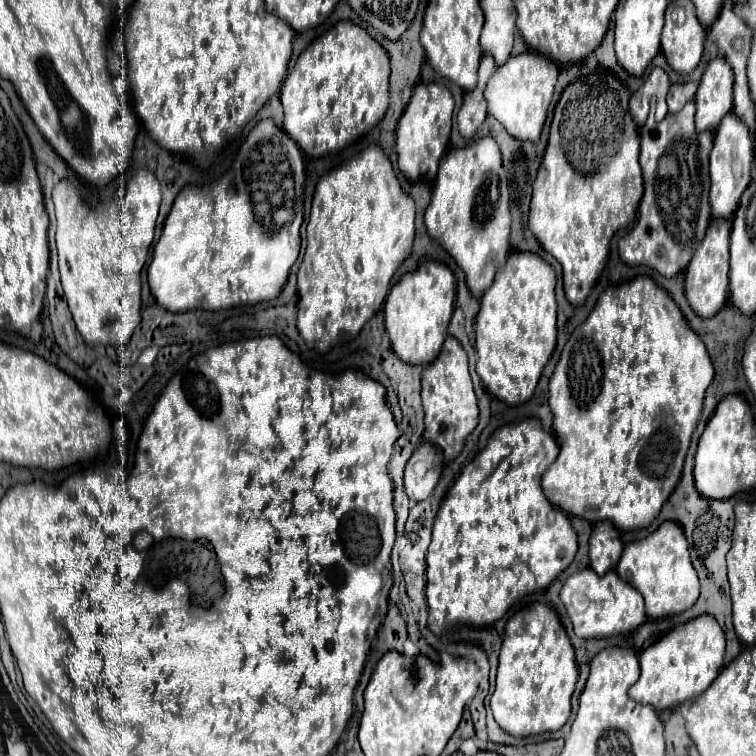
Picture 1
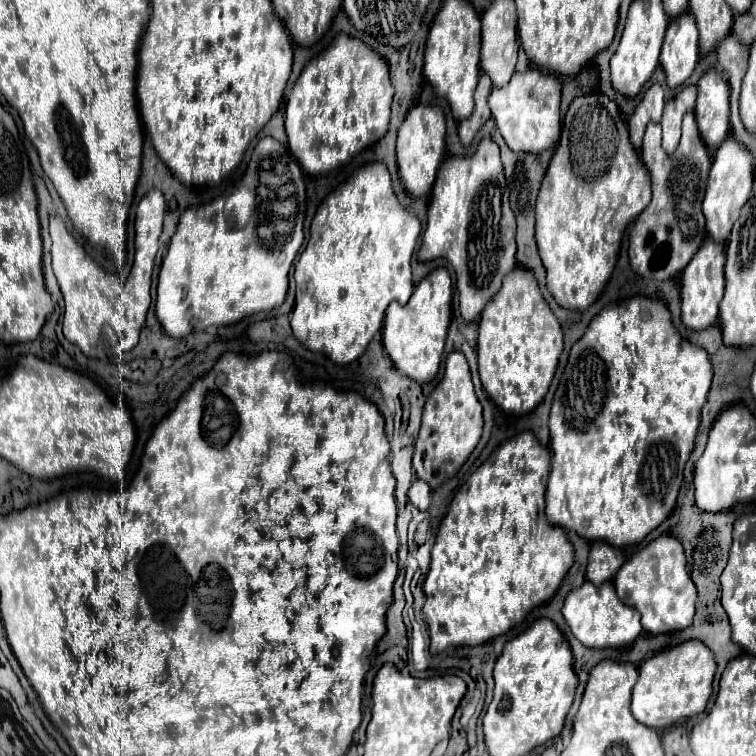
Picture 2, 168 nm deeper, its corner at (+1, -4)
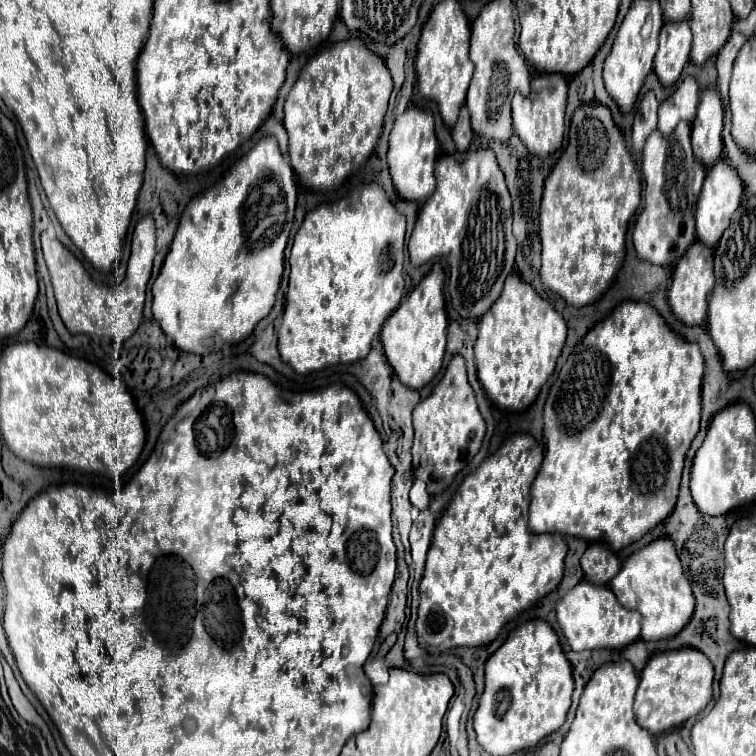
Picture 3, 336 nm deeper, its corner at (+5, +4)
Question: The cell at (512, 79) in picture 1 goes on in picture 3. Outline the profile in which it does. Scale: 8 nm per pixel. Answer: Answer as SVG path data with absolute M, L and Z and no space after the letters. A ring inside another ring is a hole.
M563 74L533 76L529 98L523 98L521 94L515 94L515 98L513 98L513 126L515 126L517 136L527 146L527 150L531 150L531 154L537 154L541 158L549 158L555 150L561 148L563 134L565 134L565 106L567 106L567 78Z

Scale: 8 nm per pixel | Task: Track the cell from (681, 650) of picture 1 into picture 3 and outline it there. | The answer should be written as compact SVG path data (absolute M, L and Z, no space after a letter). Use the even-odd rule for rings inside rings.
M679 648L655 654L641 672L639 688L635 694L635 720L653 736L681 726L691 716L697 716L711 700L713 666L709 658L695 648Z

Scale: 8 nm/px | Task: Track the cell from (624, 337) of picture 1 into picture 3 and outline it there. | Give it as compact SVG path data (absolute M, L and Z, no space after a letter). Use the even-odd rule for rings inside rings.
M629 300L623 302L613 310L611 316L595 324L589 334L575 346L573 354L565 362L565 366L559 372L557 382L553 384L547 402L545 402L545 460L543 466L531 486L531 506L529 506L529 530L535 534L553 534L559 532L563 536L575 536L583 538L587 542L605 542L605 546L613 546L613 550L621 550L639 538L643 538L649 530L653 530L659 522L663 522L675 508L677 494L679 494L679 482L681 482L681 470L685 462L685 454L693 442L693 438L699 432L699 420L701 420L701 378L703 378L705 362L701 358L701 350L693 342L687 342L685 338L673 334L661 314L647 304L645 300Z

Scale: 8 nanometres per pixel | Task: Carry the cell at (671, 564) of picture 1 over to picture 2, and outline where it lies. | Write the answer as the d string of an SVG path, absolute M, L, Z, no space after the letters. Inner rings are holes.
M669 534L655 538L645 548L627 558L613 584L621 602L635 606L641 612L641 624L649 634L683 630L693 622L697 588L687 572L687 558L681 542Z

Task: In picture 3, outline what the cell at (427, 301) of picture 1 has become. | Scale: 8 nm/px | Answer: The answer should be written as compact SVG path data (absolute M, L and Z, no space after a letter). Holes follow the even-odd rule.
M433 266L433 270L421 280L421 284L409 292L399 308L387 318L381 330L381 344L391 364L395 376L409 388L421 390L427 386L443 366L445 342L447 342L447 314L443 298L443 270Z

